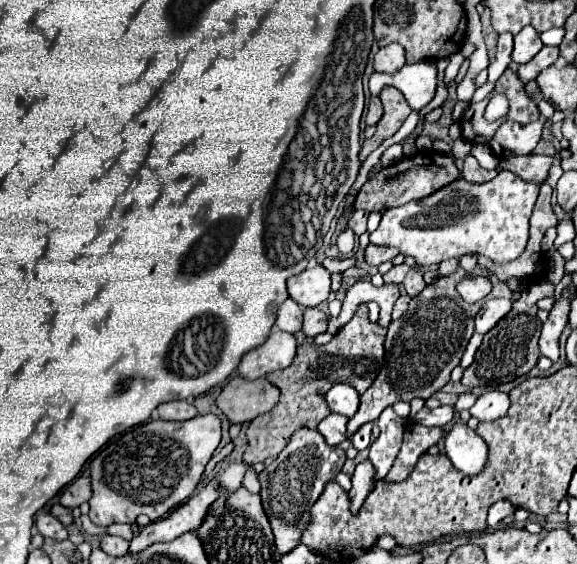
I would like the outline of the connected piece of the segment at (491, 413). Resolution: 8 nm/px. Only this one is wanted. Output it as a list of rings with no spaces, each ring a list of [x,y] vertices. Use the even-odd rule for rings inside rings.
[[[491,390],[491,392],[483,392],[469,412],[479,420],[497,420],[503,414],[507,414],[507,408],[509,408],[509,396]]]

